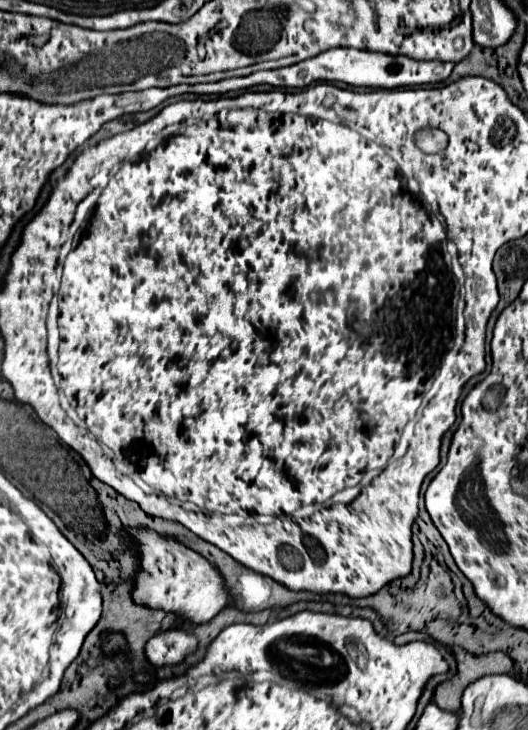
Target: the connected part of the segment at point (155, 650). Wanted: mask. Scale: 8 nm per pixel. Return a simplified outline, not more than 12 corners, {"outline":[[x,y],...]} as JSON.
{"outline":[[180,627],[156,633],[144,645],[154,667],[182,663],[198,639]]}

